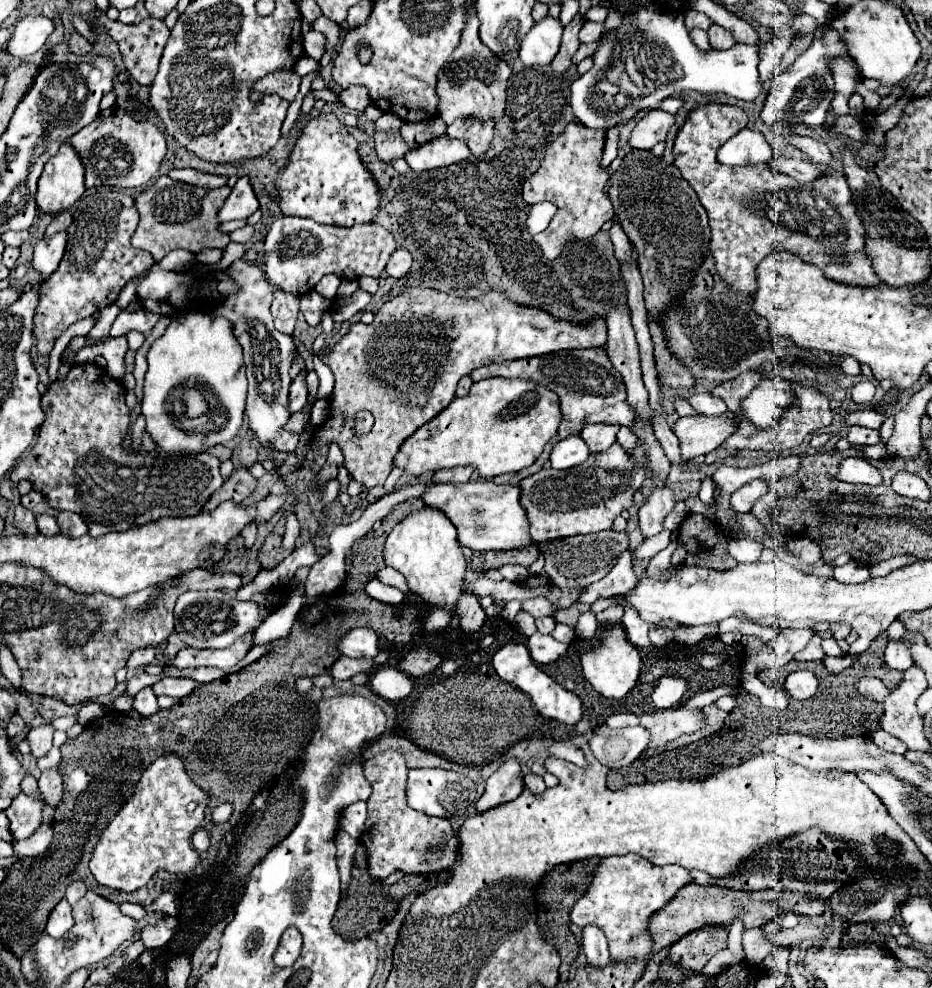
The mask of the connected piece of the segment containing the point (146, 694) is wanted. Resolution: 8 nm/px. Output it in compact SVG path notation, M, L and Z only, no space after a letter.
M150 687L142 689L136 697L134 697L134 709L140 715L152 715L158 711L158 703L156 703L156 695L152 693Z

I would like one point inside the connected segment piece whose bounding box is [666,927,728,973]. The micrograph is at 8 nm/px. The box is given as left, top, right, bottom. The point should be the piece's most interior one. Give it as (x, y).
(693, 952)

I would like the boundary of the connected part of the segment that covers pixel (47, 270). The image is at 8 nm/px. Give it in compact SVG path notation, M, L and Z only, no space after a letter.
M60 231L52 237L42 237L34 249L34 259L32 259L32 267L36 271L36 277L42 281L42 279L48 279L58 263L62 261L62 255L64 255L64 249L66 249L66 241L68 241L68 233L66 231Z

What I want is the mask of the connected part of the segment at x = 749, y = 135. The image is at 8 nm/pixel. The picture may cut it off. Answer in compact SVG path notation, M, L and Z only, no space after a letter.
M742 129L718 149L718 161L722 165L758 165L768 163L768 159L772 159L772 151L766 137L750 129Z

